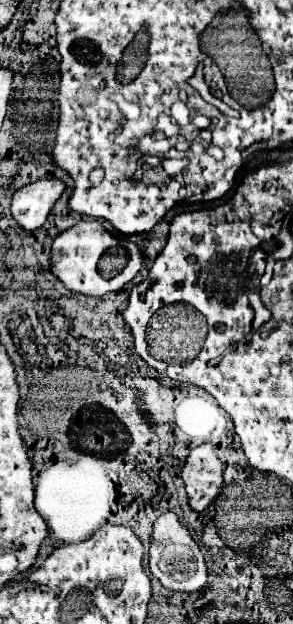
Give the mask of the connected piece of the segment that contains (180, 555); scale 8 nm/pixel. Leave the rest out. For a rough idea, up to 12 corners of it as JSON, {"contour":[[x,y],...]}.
{"contour":[[174,513],[154,521],[150,573],[172,591],[200,591],[200,547]]}

